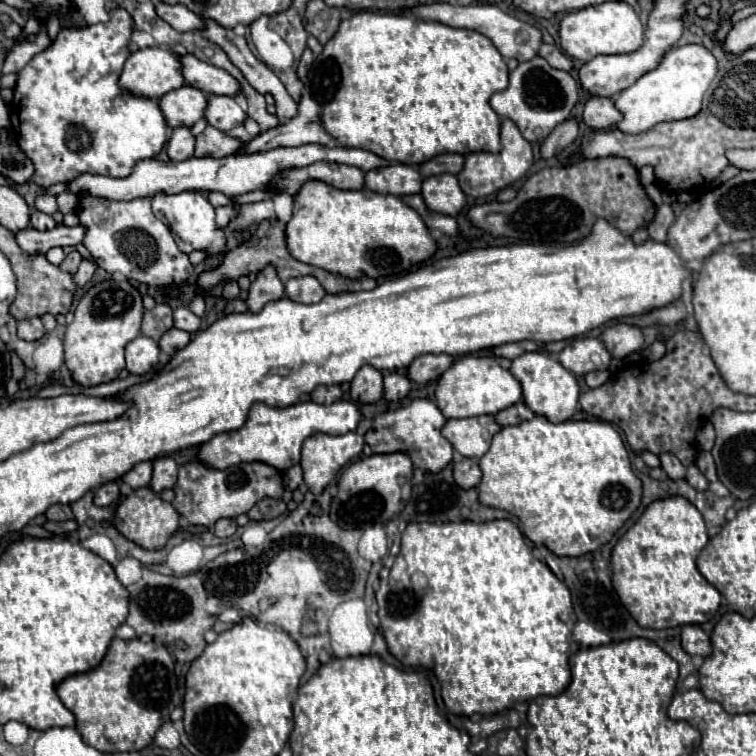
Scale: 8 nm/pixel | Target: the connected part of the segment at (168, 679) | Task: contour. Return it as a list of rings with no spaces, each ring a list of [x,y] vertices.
[[[114,639],[102,663],[80,675],[66,677],[58,685],[58,697],[66,709],[70,709],[76,717],[76,729],[82,733],[86,745],[92,745],[104,753],[118,751],[142,751],[152,743],[154,733],[160,729],[164,721],[168,721],[168,713],[172,713],[174,703],[172,697],[178,691],[178,677],[174,673],[174,657],[168,653],[164,645],[156,645],[154,641],[144,643],[140,639]]]

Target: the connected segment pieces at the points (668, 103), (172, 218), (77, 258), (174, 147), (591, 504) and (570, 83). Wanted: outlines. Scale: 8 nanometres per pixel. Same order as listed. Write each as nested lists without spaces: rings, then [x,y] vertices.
[[[700,45],[672,47],[664,53],[658,67],[644,73],[634,85],[620,91],[614,99],[622,121],[616,125],[622,133],[644,133],[662,121],[676,121],[694,117],[700,111],[702,95],[716,75],[714,55]]]
[[[184,191],[178,195],[158,193],[152,197],[152,211],[160,221],[164,221],[170,227],[170,231],[183,253],[189,254],[190,251],[202,250],[210,255],[216,255],[216,253],[224,251],[224,247],[226,247],[224,231],[216,225],[214,207],[208,203],[206,197],[202,197],[200,191]]]
[[[72,251],[72,253],[68,253],[66,259],[60,263],[60,269],[62,269],[62,271],[68,271],[68,273],[76,273],[80,261],[82,261],[82,255],[80,255],[78,251]]]
[[[178,127],[172,131],[168,145],[166,145],[166,153],[172,161],[184,161],[190,159],[194,153],[194,141],[196,137],[192,135],[192,131],[188,127]]]
[[[536,415],[530,421],[522,421],[522,423],[512,425],[512,427],[502,427],[502,431],[494,435],[488,453],[480,459],[480,469],[482,469],[482,481],[476,487],[478,495],[480,495],[480,503],[488,505],[488,507],[498,507],[498,509],[504,509],[504,511],[516,515],[520,519],[520,523],[524,525],[524,535],[534,545],[546,545],[558,557],[582,557],[586,553],[592,553],[592,551],[600,549],[602,545],[606,545],[614,537],[614,533],[632,517],[632,513],[642,503],[642,481],[634,475],[634,471],[630,467],[630,457],[628,457],[628,451],[626,451],[626,447],[622,443],[622,437],[618,435],[618,431],[610,423],[600,419],[579,421],[569,419],[564,421],[564,423],[554,425],[546,417]]]
[[[536,55],[530,61],[518,63],[518,67],[510,73],[508,87],[490,97],[490,107],[500,117],[512,119],[526,141],[536,143],[548,137],[554,127],[558,127],[570,117],[570,111],[576,105],[576,101],[578,101],[578,83],[570,77],[570,73],[550,67],[546,59]]]

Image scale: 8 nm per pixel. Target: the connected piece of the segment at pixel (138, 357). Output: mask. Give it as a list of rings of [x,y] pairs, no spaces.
[[[138,335],[126,345],[126,369],[134,375],[148,373],[160,361],[160,347],[154,339]]]

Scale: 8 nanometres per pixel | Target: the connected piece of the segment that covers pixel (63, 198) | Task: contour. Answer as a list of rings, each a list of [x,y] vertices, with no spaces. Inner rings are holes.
[[[64,191],[64,193],[60,193],[58,197],[58,209],[60,209],[60,213],[74,213],[76,211],[76,207],[78,207],[78,197],[74,195],[74,193],[70,193],[70,191]]]

